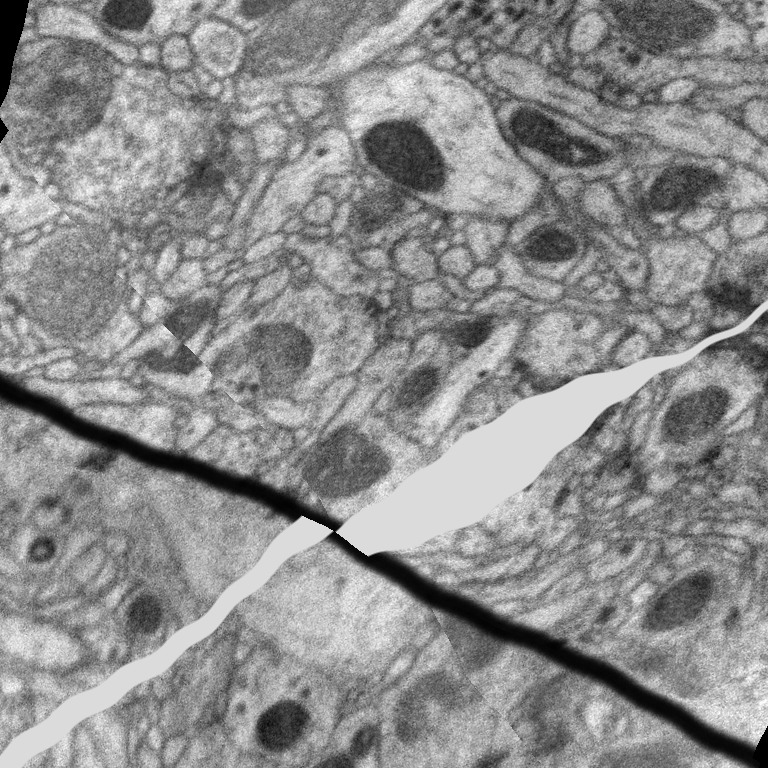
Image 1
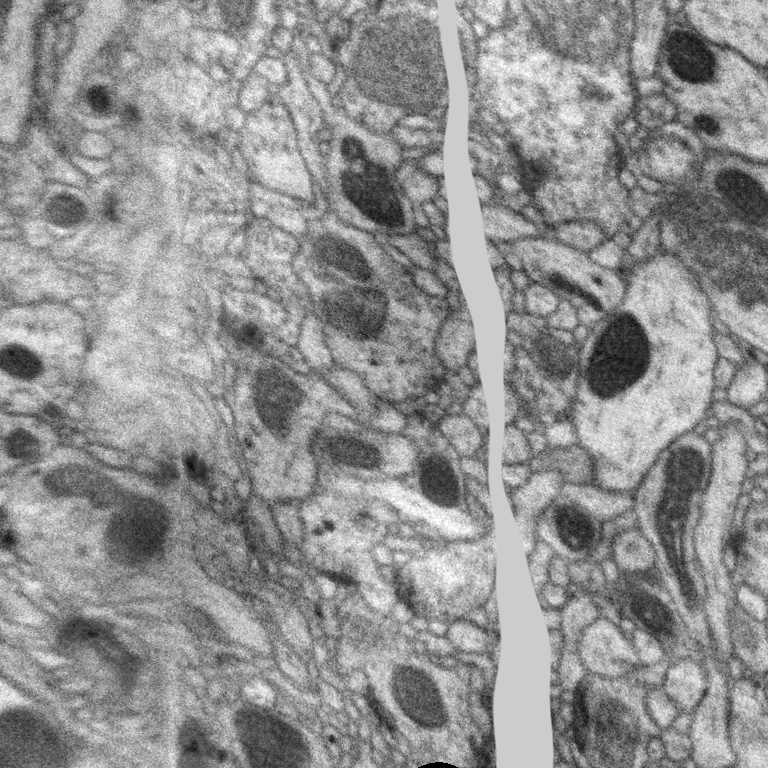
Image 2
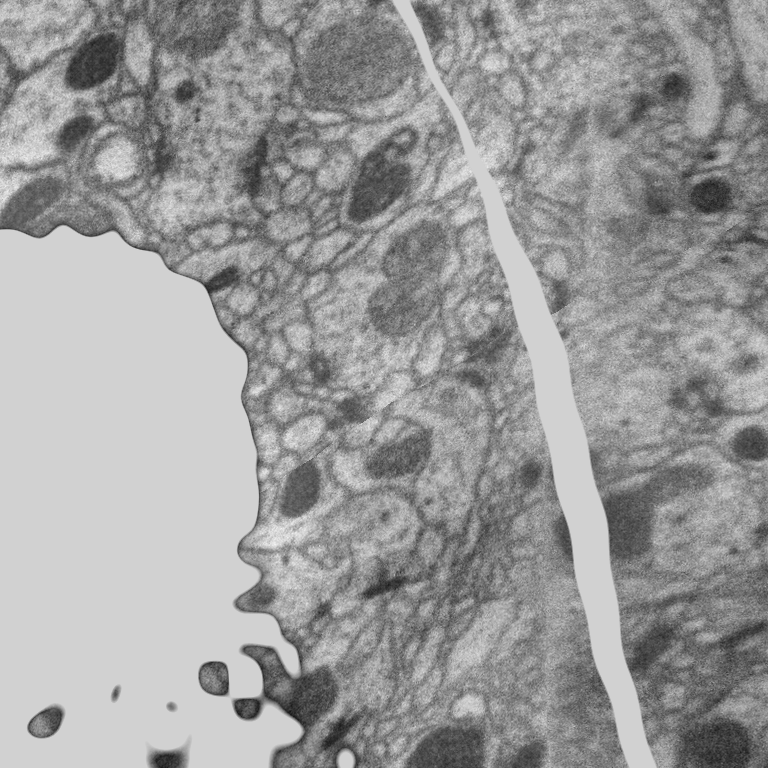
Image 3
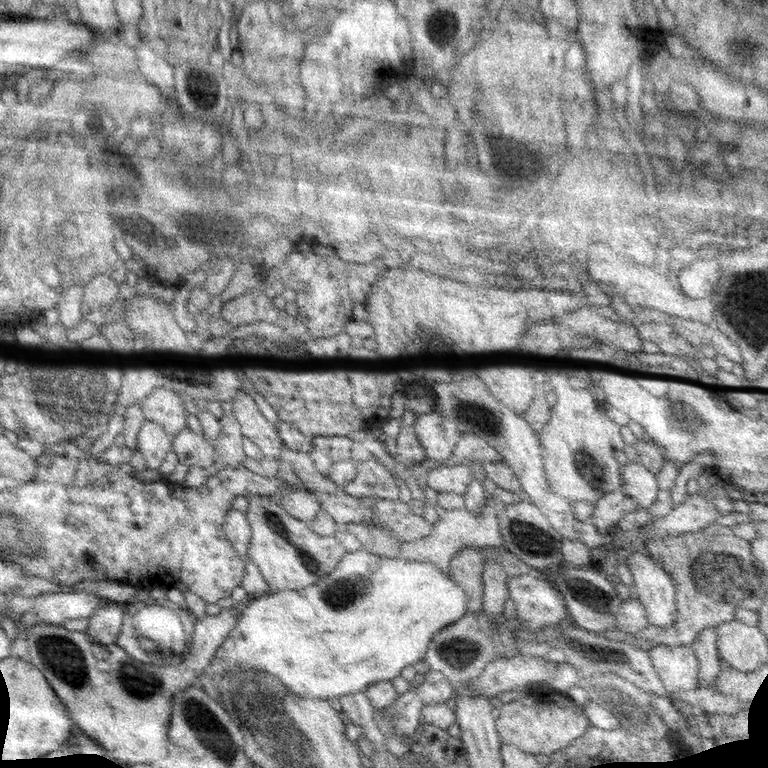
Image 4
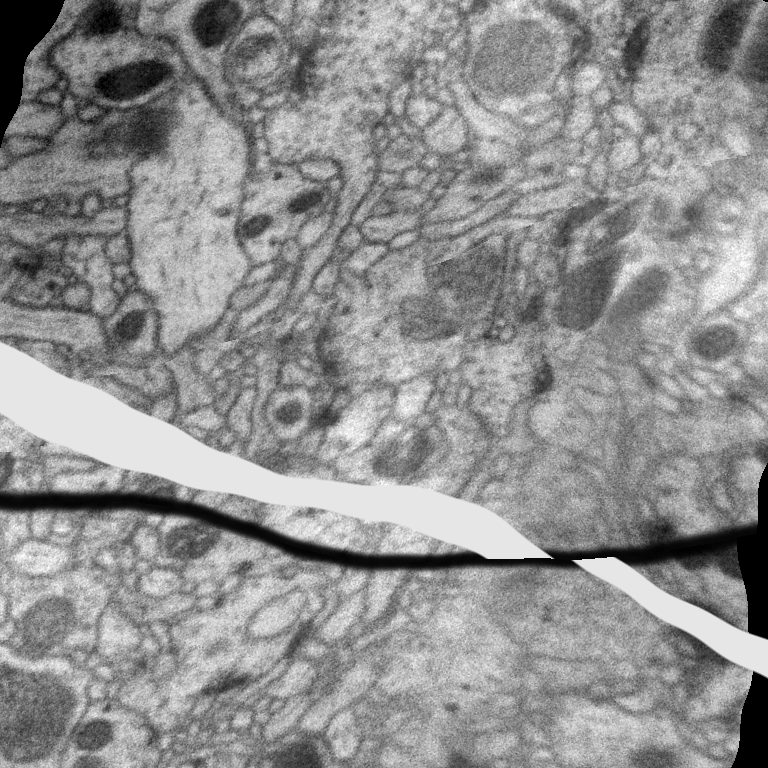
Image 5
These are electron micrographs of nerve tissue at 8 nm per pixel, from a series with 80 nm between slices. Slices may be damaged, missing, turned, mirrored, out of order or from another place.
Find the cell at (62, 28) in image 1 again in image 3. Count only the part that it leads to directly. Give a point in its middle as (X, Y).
(137, 49)

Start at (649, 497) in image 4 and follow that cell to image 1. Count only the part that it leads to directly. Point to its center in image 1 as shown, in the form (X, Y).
(632, 350)

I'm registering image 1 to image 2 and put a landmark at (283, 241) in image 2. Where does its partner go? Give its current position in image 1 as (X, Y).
(214, 444)

